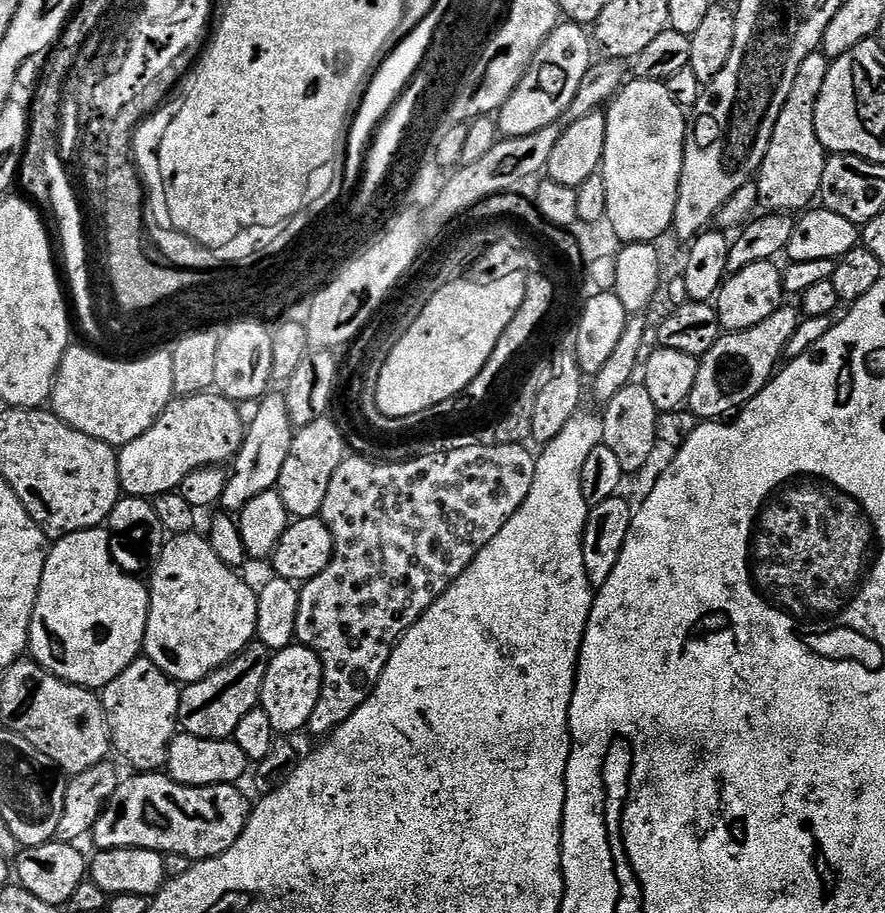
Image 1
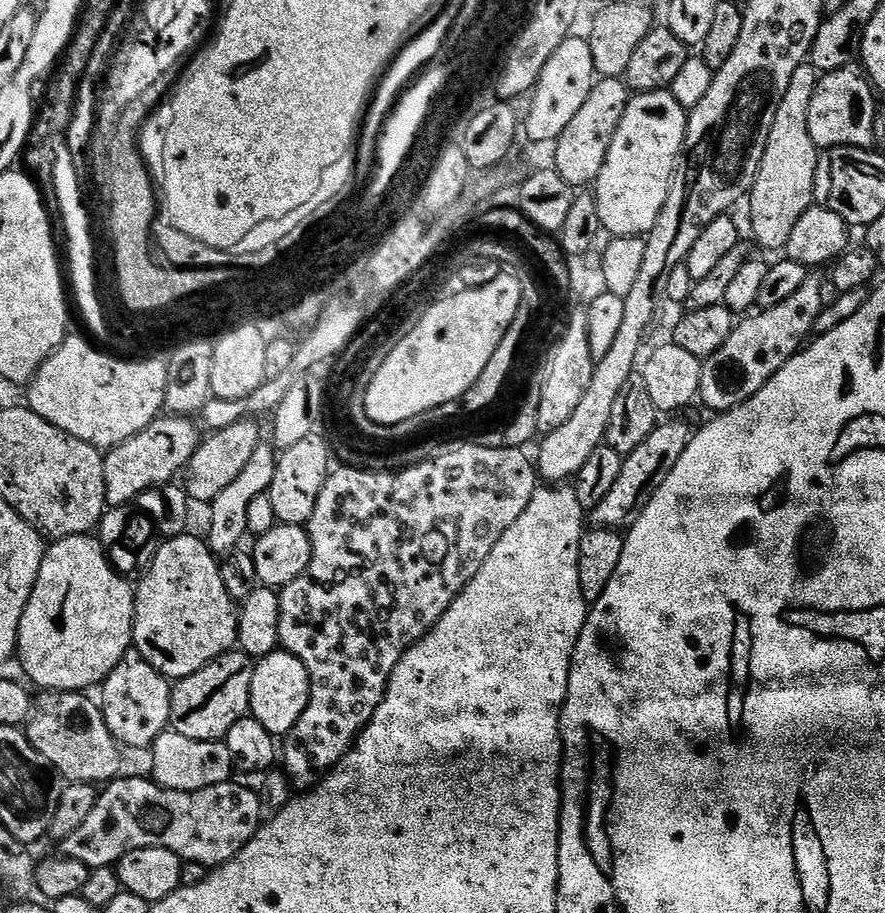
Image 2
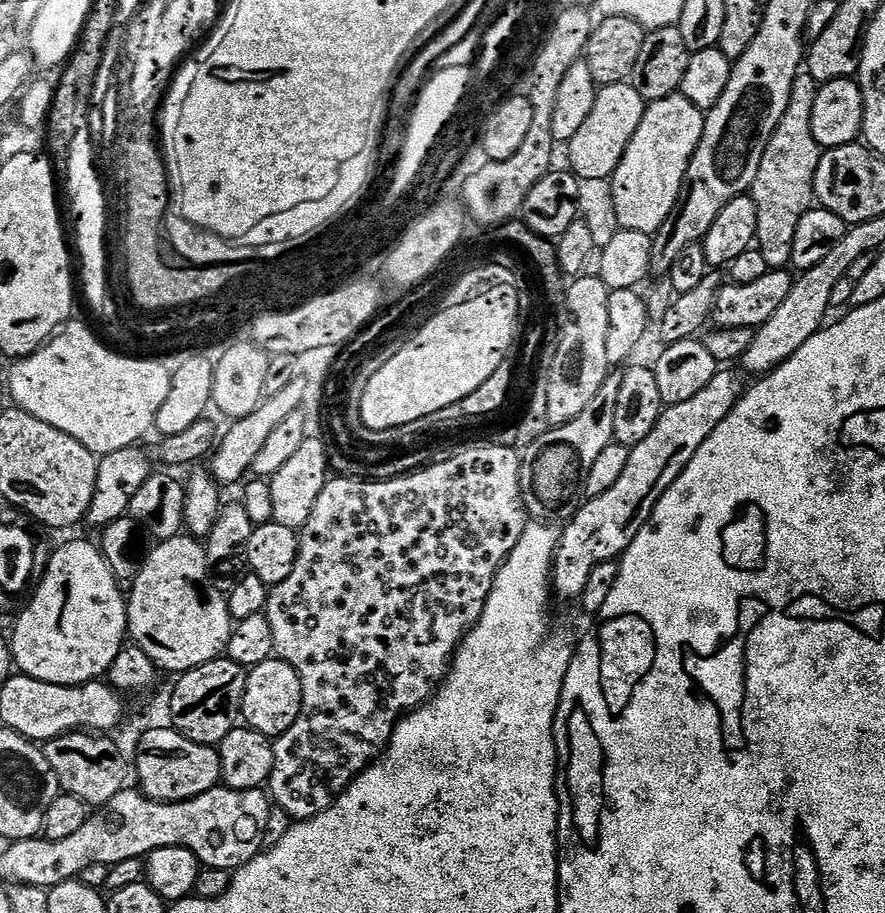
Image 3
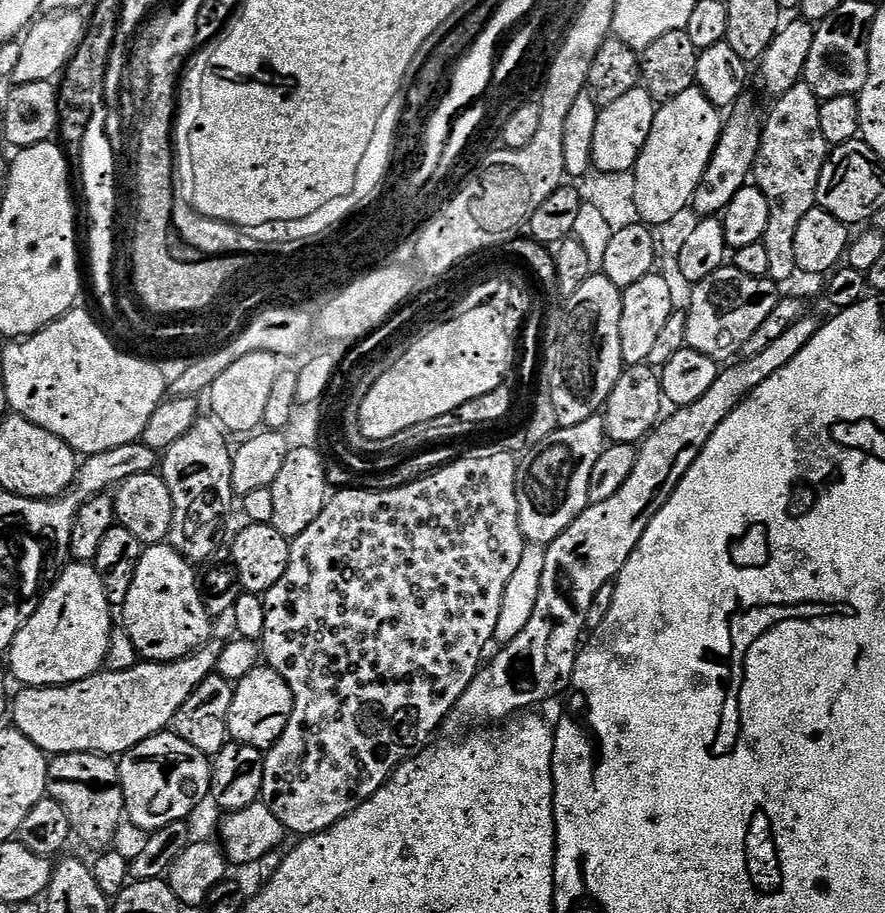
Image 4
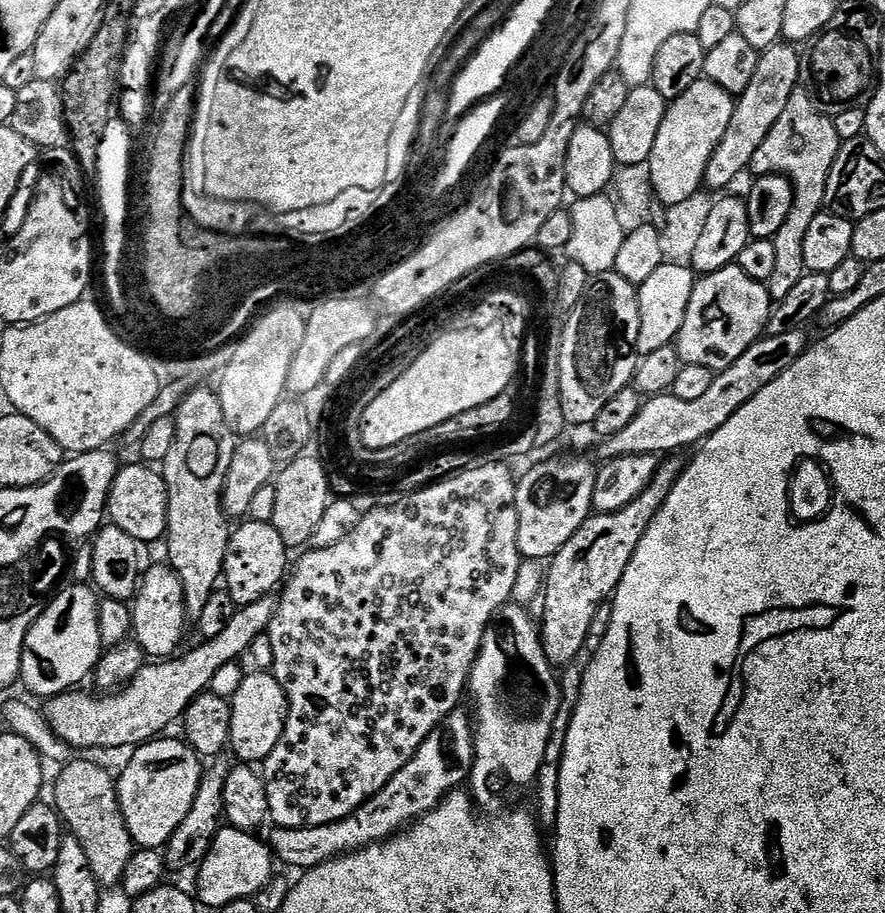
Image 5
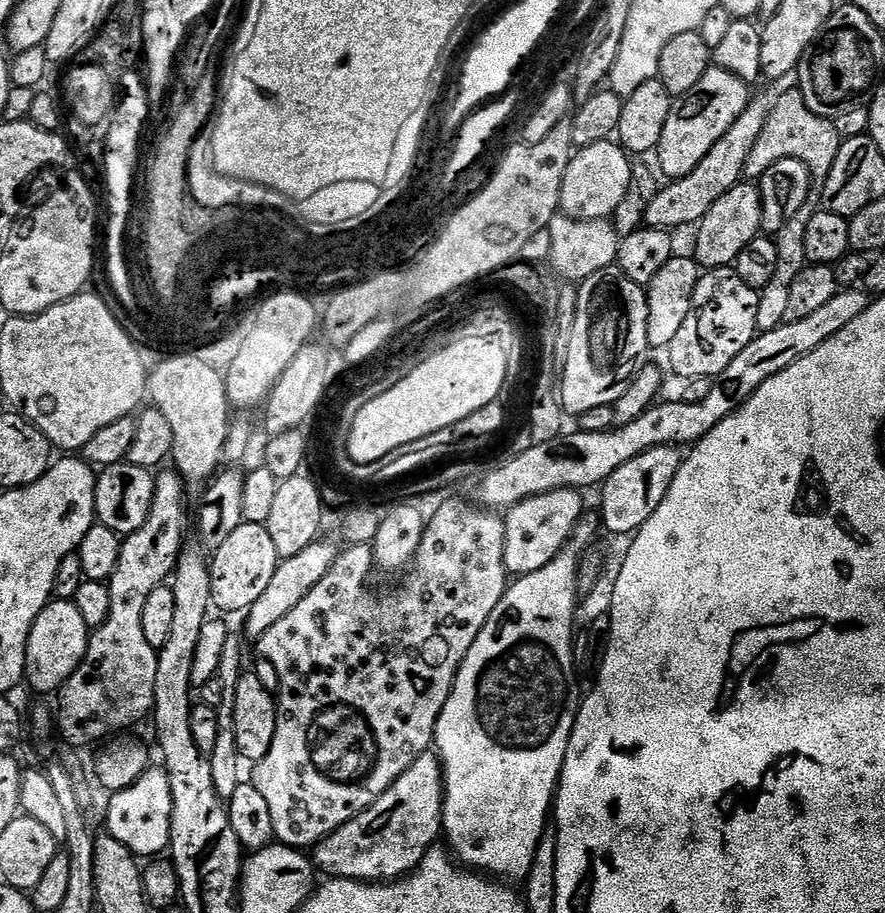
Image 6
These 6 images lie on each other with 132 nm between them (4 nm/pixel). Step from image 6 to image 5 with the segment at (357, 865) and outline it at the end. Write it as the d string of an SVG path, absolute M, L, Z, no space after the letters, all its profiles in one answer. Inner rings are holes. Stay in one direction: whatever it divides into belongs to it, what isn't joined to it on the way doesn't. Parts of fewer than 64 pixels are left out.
M463 711L451 712L436 729L422 742L422 746L402 766L394 778L377 796L371 796L358 810L338 822L313 828L273 827L270 847L273 857L292 868L307 870L325 864L335 856L343 856L358 848L383 841L389 834L395 833L401 826L415 821L425 812L435 808L449 792L455 792L460 784L472 775L472 758L474 755L474 724L462 714Z

